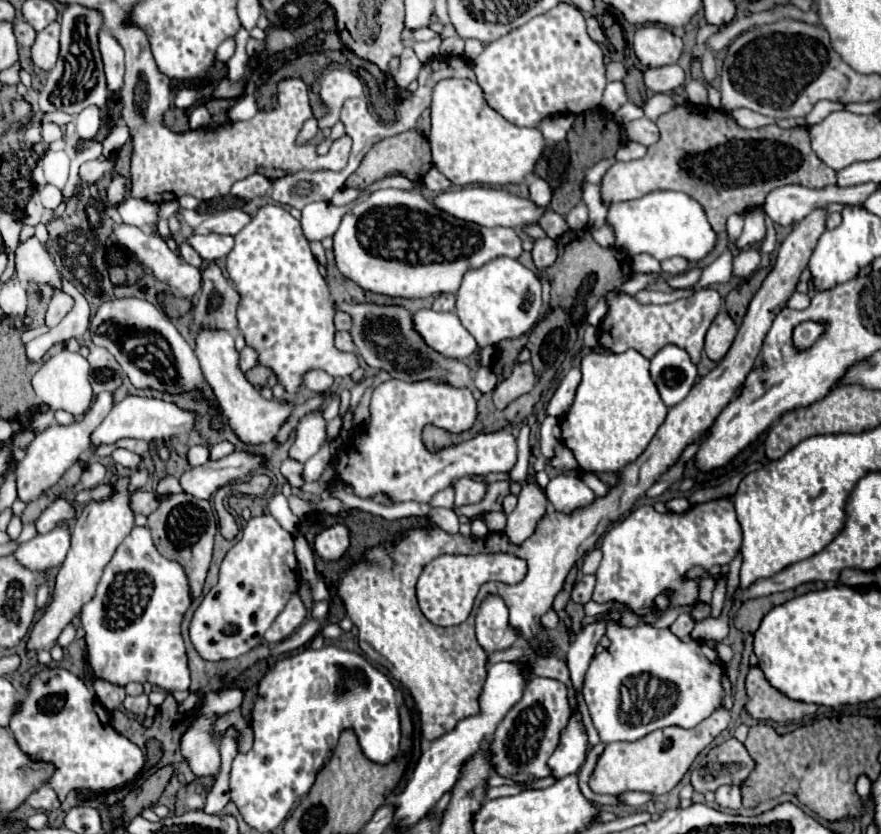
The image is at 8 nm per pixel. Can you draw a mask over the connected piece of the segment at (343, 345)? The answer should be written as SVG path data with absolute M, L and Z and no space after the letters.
M337 332L337 334L335 334L335 346L337 346L341 352L355 352L355 344L353 344L349 332Z

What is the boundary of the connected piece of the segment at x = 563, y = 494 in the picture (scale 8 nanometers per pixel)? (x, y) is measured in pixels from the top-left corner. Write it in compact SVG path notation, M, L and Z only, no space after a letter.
M571 474L553 476L545 486L545 496L557 512L565 512L565 514L583 508L585 504L591 504L595 500L591 488L587 488L577 476Z

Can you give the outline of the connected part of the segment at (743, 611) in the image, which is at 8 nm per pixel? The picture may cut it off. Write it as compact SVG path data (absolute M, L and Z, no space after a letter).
M787 590L787 592L779 592L779 594L773 594L773 596L765 596L765 598L755 598L755 600L747 600L741 604L741 608L737 610L737 616L735 616L735 626L741 630L741 632L749 632L753 634L765 612L769 612L771 608L775 608L777 604L783 604L787 600L795 598L795 590Z

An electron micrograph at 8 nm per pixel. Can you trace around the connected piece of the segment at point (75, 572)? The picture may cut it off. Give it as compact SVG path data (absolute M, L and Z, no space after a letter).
M117 476L111 482L111 496L107 500L99 502L87 502L81 516L77 518L73 526L73 536L71 536L71 550L61 564L61 570L55 580L55 596L53 602L45 608L43 616L35 624L31 638L29 638L29 650L49 650L61 630L73 620L73 616L79 614L81 604L85 600L93 598L93 592L99 584L103 568L109 564L111 556L115 554L117 546L123 542L123 538L131 532L133 528L133 510L131 510L131 494L129 494L129 478Z

